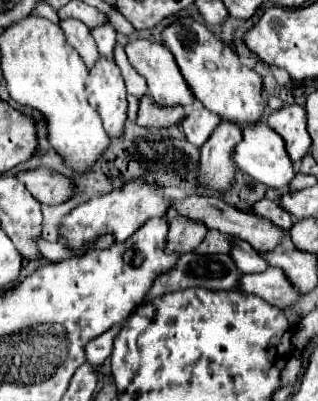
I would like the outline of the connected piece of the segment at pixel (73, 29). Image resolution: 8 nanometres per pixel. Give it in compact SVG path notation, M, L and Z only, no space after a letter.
M64 19L60 21L60 27L68 39L68 43L78 51L78 55L82 57L82 61L86 63L88 69L92 69L94 61L98 61L98 47L94 37L90 35L90 29L76 19Z

